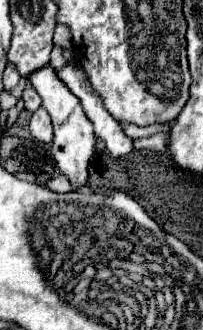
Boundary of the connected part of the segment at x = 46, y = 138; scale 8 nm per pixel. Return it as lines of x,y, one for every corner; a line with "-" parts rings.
40,107
38,111
32,113
30,133
32,133
32,137
36,137
42,143
52,143
52,123
50,123
50,117
48,117
46,109

